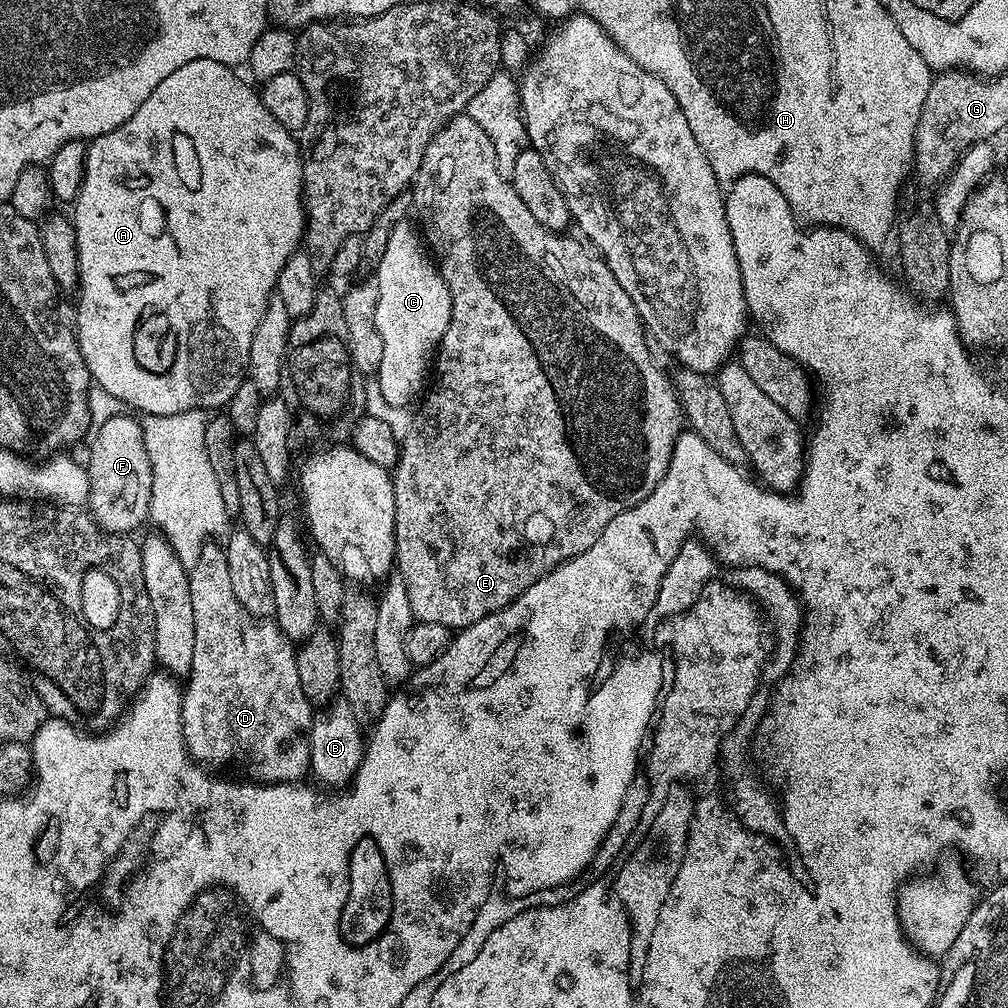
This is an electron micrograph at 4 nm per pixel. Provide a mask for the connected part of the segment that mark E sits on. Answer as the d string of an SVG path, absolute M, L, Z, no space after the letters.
M461 114L455 116L449 124L444 124L439 128L432 136L432 141L426 146L424 161L418 170L410 191L413 196L415 215L420 215L420 220L424 223L424 228L422 227L423 239L426 241L431 255L438 261L440 275L444 277L446 286L450 290L452 317L450 318L450 326L446 326L446 334L442 334L440 346L434 353L432 389L430 389L430 384L430 387L427 389L427 392L429 391L428 397L426 397L427 392L423 397L423 400L425 399L424 405L417 410L416 417L413 418L412 425L408 428L408 433L405 436L403 433L400 458L397 460L395 469L392 472L394 510L396 511L394 514L394 522L396 523L396 562L394 568L401 578L404 579L406 594L410 596L410 610L417 621L439 622L441 626L459 630L461 628L469 628L474 622L478 622L482 618L502 610L507 604L514 602L526 590L530 590L530 586L534 586L534 582L538 582L538 578L542 578L548 572L553 572L565 560L573 560L578 554L590 550L590 546L594 546L594 542L598 542L602 530L606 530L606 526L610 526L610 522L614 522L614 518L618 518L618 514L622 514L628 508L638 506L638 502L645 500L656 489L658 482L662 482L662 478L666 474L670 458L672 457L672 450L682 431L682 413L680 400L676 396L673 381L669 379L666 373L655 367L650 359L650 351L647 350L646 342L644 341L646 329L638 314L638 310L634 306L634 302L630 298L630 294L626 294L626 290L622 290L622 286L618 282L618 278L614 278L610 266L587 243L581 242L579 239L577 239L578 241L571 240L568 234L546 230L546 226L538 226L538 221L530 215L530 210L526 210L526 205L522 203L522 198L518 198L518 194L513 190L511 183L498 172L494 143L486 136L485 130L482 130L480 125L474 122L474 118L467 114Z

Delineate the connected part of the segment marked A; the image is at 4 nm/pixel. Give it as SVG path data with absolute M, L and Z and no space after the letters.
M199 60L198 62L186 62L186 66L174 70L174 74L170 74L170 78L162 78L162 82L158 82L158 86L150 94L150 98L146 98L146 102L142 102L142 106L138 106L138 110L134 110L134 114L130 118L126 118L126 122L122 122L122 126L118 126L110 134L102 134L88 144L82 190L70 212L70 219L73 226L76 227L76 249L78 250L78 270L80 271L78 285L80 297L76 300L74 331L82 350L82 358L88 367L88 375L94 381L95 387L106 390L106 394L114 394L114 398L118 398L121 405L128 407L129 404L130 407L137 408L137 410L132 410L144 416L169 416L183 412L209 410L208 408L220 410L227 406L230 398L234 398L234 390L238 390L238 386L246 378L250 342L254 338L254 330L258 330L258 322L262 322L262 314L266 314L266 306L274 298L278 274L293 252L301 247L304 238L304 158L301 145L298 143L297 137L287 128L283 128L274 118L274 114L270 114L270 110L266 110L261 93L252 92L251 86L243 84L232 72L235 71L227 64L219 64L213 60Z

